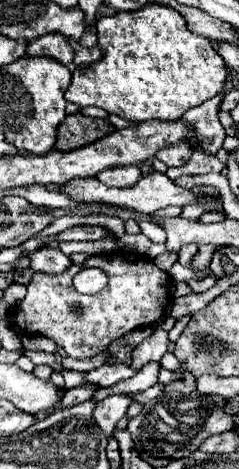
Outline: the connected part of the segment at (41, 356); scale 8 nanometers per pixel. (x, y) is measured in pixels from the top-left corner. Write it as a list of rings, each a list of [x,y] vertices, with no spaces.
[[[24,349],[21,354],[29,357],[35,365],[46,364],[50,366],[53,371],[62,371],[61,366],[56,362],[54,354],[46,353],[45,351],[31,351],[27,349]]]

